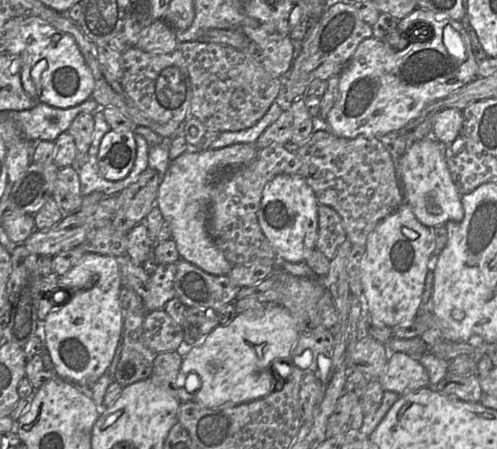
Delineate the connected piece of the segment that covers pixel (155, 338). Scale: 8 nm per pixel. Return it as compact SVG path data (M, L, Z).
M162 309L147 312L143 321L144 343L155 353L176 351L183 340L182 326Z

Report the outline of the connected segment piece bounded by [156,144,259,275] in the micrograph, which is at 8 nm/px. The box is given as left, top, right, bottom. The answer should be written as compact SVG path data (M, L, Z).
M233 144L206 151L185 151L173 159L160 181L156 206L171 226L172 237L182 259L212 275L228 275L233 267L208 233L211 190L221 174L250 164L259 149L255 144Z

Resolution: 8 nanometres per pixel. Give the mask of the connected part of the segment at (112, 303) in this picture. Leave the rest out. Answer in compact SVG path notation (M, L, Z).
M85 253L81 260L71 268L66 274L58 277L57 288L54 298L57 301L55 308L49 312L45 318L45 342L44 346L48 350L55 370L59 377L70 381L79 387L92 387L92 385L107 371L114 357L116 348L119 345L122 336L123 311L120 304L119 294L122 287L121 269L117 258L114 256L104 256L96 253Z

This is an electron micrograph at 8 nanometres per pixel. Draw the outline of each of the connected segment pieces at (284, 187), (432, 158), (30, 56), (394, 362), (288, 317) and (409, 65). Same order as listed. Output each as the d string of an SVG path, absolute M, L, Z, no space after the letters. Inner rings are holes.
M275 176L264 187L257 211L260 228L279 260L301 263L316 250L318 238L318 206L315 193L300 176Z
M434 137L413 142L398 159L396 167L404 203L410 206L422 225L433 228L448 221L459 222L463 219L461 195L452 181L442 143Z
M24 21L6 53L20 61L21 82L28 95L56 108L77 106L92 96L94 79L75 39L49 23Z
M402 352L390 353L385 372L377 380L384 391L400 396L429 386L426 369L417 359Z
M266 304L266 308L263 314L238 313L237 316L228 324L219 324L217 327L215 327L201 343L193 346L187 355L183 357L180 367L180 371L183 373L183 387L187 392L195 394L195 401L209 408L237 405L263 398L275 389L280 388L281 384L284 382L284 379L288 375L288 373L285 373L286 370L288 370L288 372L293 370L293 367L288 366L287 364L282 364L282 362L286 363L289 360L291 352L297 342L298 336L299 332L297 330L294 318L287 308L279 304Z
M416 7L399 20L397 30L403 35L417 35L419 30L423 30L422 26L429 28L428 37L410 40L401 50L373 36L360 42L339 74L337 101L325 119L329 131L347 139L376 138L399 131L427 105L449 96L477 77L478 62L469 35L460 21Z

